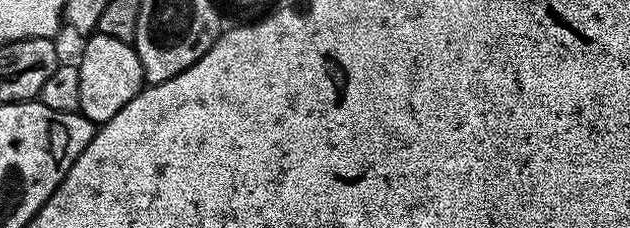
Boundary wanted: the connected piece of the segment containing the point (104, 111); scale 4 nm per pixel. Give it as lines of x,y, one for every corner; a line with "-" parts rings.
94,34
82,48
82,60
77,61
80,70
80,106
78,111
87,116
95,126
108,123
144,87
142,63
133,44
120,42
120,38
108,38

